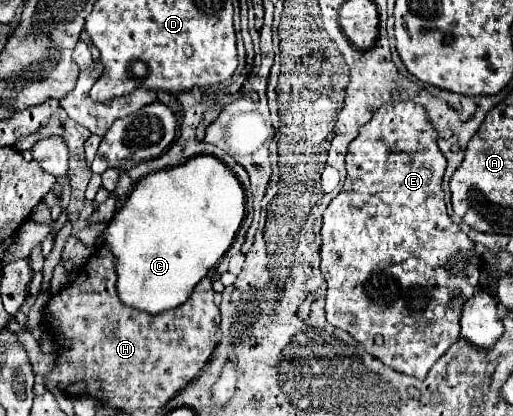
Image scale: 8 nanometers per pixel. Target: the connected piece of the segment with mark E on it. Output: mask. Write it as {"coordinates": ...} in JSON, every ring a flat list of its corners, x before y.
{"coordinates":[[394,101,394,103,384,103,364,125,358,133,358,137,350,143,348,155,346,155,346,181,342,185,342,191,330,201,330,205,324,211,324,225,322,225,322,245,320,245,320,269,322,275,328,283,328,295,326,295,326,319,328,323,348,331,358,343,364,345,364,349,380,359,382,363,390,365,396,371,402,371,406,375,414,375,418,379,424,379,430,367,442,357,442,353,460,337,460,305,472,297,472,293,478,287,478,255,474,251,474,243,468,239,466,233,460,231,460,227,448,217,446,205,444,205,444,193,442,193,442,175,444,175,444,155,438,149,438,137,436,131,426,121,424,111,420,105,412,101]]}

